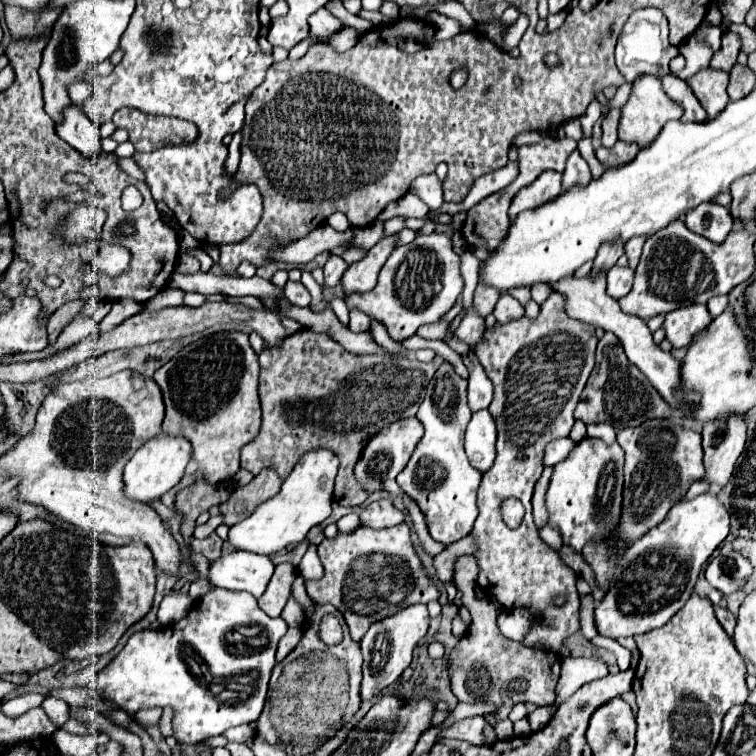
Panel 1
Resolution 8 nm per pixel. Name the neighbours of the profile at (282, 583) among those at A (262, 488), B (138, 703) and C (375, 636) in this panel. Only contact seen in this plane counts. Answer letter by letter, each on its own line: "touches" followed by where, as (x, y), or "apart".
A: apart
B: touches (264, 611)
C: apart

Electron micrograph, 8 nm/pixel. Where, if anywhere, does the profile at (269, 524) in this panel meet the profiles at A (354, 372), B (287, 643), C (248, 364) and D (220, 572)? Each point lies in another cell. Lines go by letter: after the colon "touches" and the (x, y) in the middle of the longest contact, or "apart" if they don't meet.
A: touches (316, 449)
B: apart
C: apart
D: touches (253, 552)

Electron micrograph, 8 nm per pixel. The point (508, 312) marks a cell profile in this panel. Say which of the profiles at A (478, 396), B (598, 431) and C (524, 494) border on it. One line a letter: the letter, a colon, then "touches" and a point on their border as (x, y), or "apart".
A: apart
B: apart
C: touches (510, 321)

